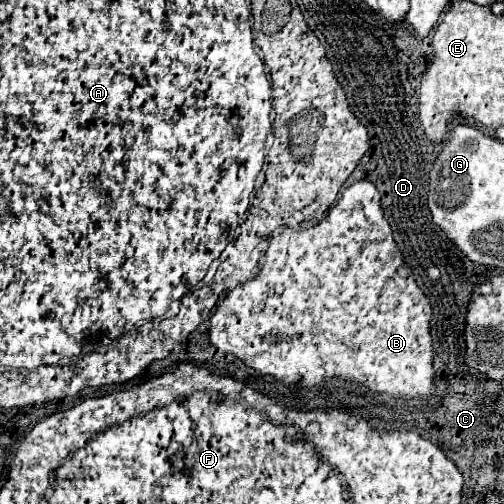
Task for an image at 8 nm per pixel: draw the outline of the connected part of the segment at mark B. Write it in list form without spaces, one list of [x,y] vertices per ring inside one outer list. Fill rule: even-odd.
[[[372,180],[354,182],[352,186],[348,186],[342,192],[338,202],[326,214],[326,218],[322,218],[320,222],[316,222],[314,226],[308,226],[304,230],[286,228],[284,232],[274,236],[270,240],[270,246],[266,252],[266,262],[264,262],[260,274],[256,278],[244,282],[244,286],[240,284],[238,288],[228,292],[222,300],[218,300],[218,310],[210,318],[210,330],[208,330],[212,346],[216,346],[222,352],[230,352],[230,354],[238,356],[248,366],[256,366],[258,372],[270,374],[276,380],[289,385],[296,383],[302,388],[314,388],[318,384],[324,384],[330,378],[342,378],[348,382],[362,384],[372,392],[388,394],[392,398],[430,398],[434,394],[432,386],[434,386],[434,376],[436,376],[434,364],[432,364],[434,350],[432,350],[432,334],[430,334],[432,304],[430,304],[428,296],[418,288],[418,284],[412,276],[412,270],[404,262],[404,258],[394,242],[394,236],[392,236],[388,218],[384,216],[380,200],[382,200],[382,194],[378,192],[378,188]]]

